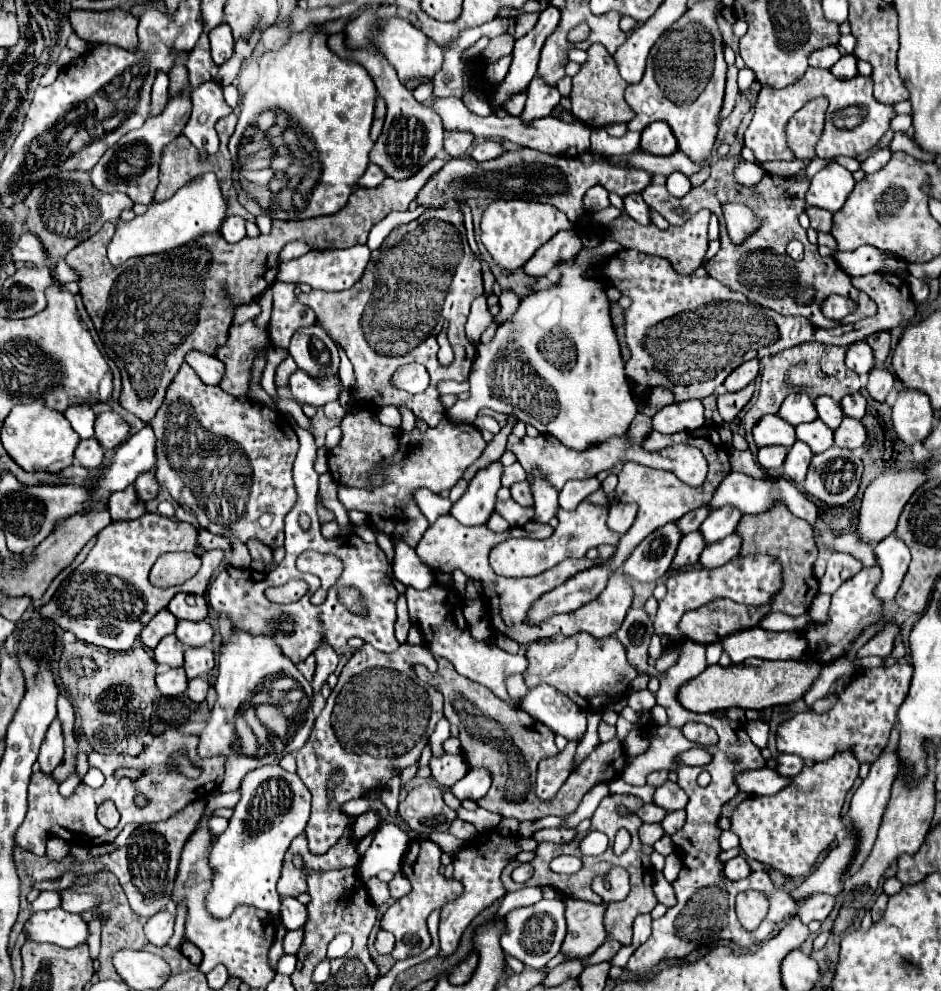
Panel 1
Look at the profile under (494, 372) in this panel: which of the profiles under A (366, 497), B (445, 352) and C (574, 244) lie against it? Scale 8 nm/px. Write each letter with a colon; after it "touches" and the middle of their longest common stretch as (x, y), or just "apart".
A: touches (457, 423)
B: apart
C: touches (564, 260)

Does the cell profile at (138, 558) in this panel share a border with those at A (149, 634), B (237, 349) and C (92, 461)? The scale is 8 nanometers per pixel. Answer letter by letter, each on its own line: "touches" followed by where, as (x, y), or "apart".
A: touches (150, 619)
B: apart
C: apart

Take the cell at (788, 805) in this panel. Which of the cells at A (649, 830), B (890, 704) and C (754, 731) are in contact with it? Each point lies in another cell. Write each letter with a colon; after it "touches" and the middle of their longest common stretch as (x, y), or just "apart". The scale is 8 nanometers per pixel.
A: apart
B: touches (842, 749)
C: apart

